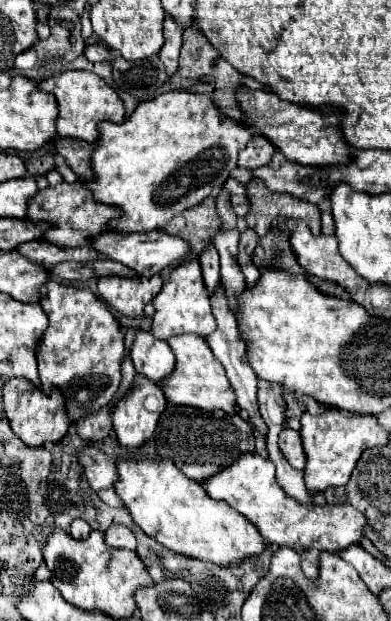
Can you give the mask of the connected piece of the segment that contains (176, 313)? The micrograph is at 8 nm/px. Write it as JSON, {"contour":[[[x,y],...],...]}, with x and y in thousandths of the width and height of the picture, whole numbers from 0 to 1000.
{"contour":[[[488,417],[468,427],[453,427],[437,440],[432,440],[432,452],[417,459],[417,465],[402,472],[402,478],[391,481],[396,491],[396,510],[391,510],[391,530],[386,536],[402,546],[427,549],[432,543],[442,543],[442,533],[488,533],[509,543],[535,543],[535,536],[545,536],[550,523],[550,510],[540,504],[540,491],[535,491],[535,475],[514,446],[514,430],[504,417]]]}

